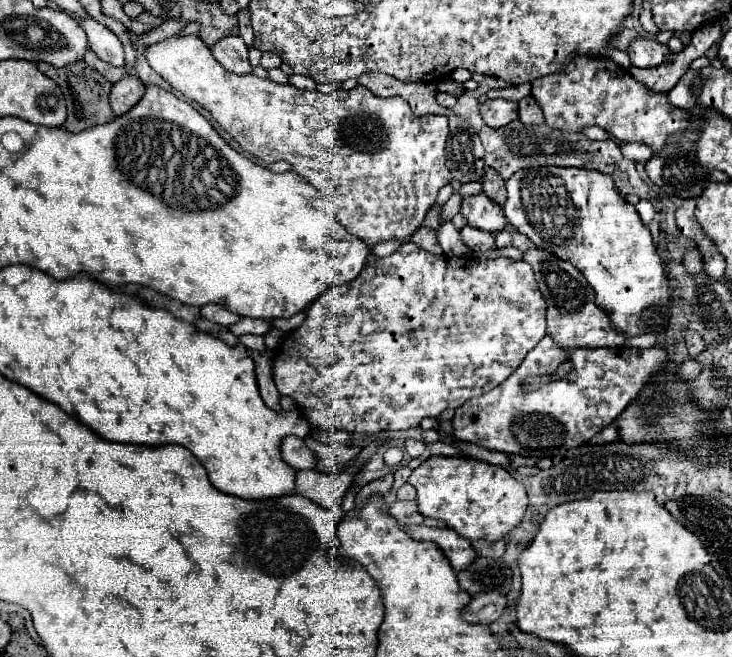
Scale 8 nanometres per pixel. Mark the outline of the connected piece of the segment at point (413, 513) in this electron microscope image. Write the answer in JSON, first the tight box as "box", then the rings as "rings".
{"box":[388,501,424,525],"rings":[[[394,501],[390,507],[388,507],[388,513],[396,519],[396,521],[402,521],[402,523],[410,523],[410,525],[420,525],[424,515],[418,513],[418,507],[416,507],[416,501]]]}

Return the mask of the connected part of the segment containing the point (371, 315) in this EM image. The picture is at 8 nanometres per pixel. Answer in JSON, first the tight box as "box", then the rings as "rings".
{"box":[274,243,546,435],"rings":[[[402,243],[392,255],[382,257],[376,263],[366,263],[360,275],[346,285],[330,287],[322,293],[308,309],[306,319],[302,325],[284,337],[280,343],[276,357],[274,357],[274,383],[282,395],[288,395],[296,401],[304,417],[318,429],[334,431],[342,429],[348,433],[360,435],[374,435],[380,431],[394,431],[394,429],[410,429],[418,427],[424,417],[438,417],[444,409],[458,409],[472,397],[488,393],[490,389],[498,387],[504,379],[508,379],[518,365],[524,361],[528,351],[538,345],[538,341],[546,335],[546,301],[538,291],[534,271],[526,261],[514,261],[510,257],[446,257],[446,255],[432,255],[418,247],[416,243]]]}

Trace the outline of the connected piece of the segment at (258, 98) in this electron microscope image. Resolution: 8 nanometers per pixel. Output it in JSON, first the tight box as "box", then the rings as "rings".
{"box":[146,35,452,247],"rings":[[[176,35],[150,45],[146,49],[146,59],[172,89],[202,105],[246,153],[266,165],[288,161],[298,175],[322,191],[324,199],[332,205],[328,207],[328,213],[332,211],[346,231],[362,239],[368,247],[390,239],[408,241],[420,229],[428,209],[436,203],[438,191],[452,181],[444,153],[448,119],[444,115],[418,117],[402,97],[376,97],[362,85],[350,91],[336,89],[336,93],[326,95],[322,91],[302,91],[294,85],[278,85],[252,73],[234,75],[212,57],[212,51],[196,35]]]}

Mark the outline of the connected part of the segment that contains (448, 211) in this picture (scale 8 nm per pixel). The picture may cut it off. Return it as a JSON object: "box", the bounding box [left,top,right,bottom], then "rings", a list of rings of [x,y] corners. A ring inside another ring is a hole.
{"box":[442,193,462,221],"rings":[[[454,193],[454,195],[444,203],[444,207],[442,207],[442,217],[450,221],[450,219],[460,211],[460,201],[462,201],[462,195]]]}

